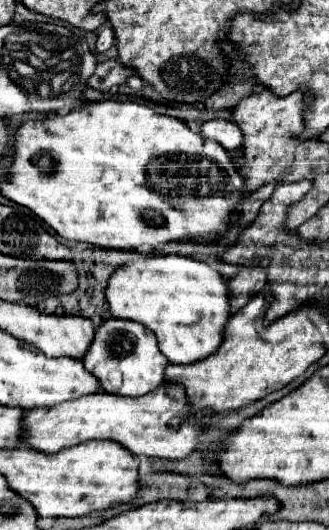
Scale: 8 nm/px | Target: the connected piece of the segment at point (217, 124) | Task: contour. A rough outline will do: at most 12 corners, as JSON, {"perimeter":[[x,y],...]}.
{"perimeter":[[224,118],[202,124],[204,138],[220,142],[228,152],[242,146],[236,122]]}

